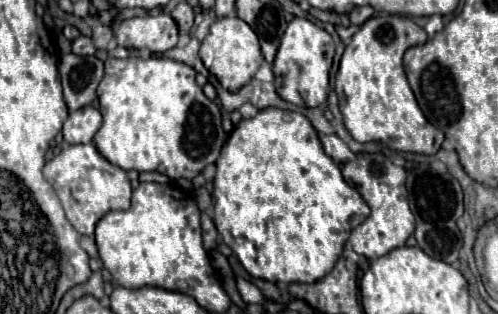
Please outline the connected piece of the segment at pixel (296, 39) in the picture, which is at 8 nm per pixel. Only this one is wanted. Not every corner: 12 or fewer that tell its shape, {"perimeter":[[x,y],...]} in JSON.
{"perimeter":[[294,18],[274,58],[282,100],[328,98],[332,36]]}

